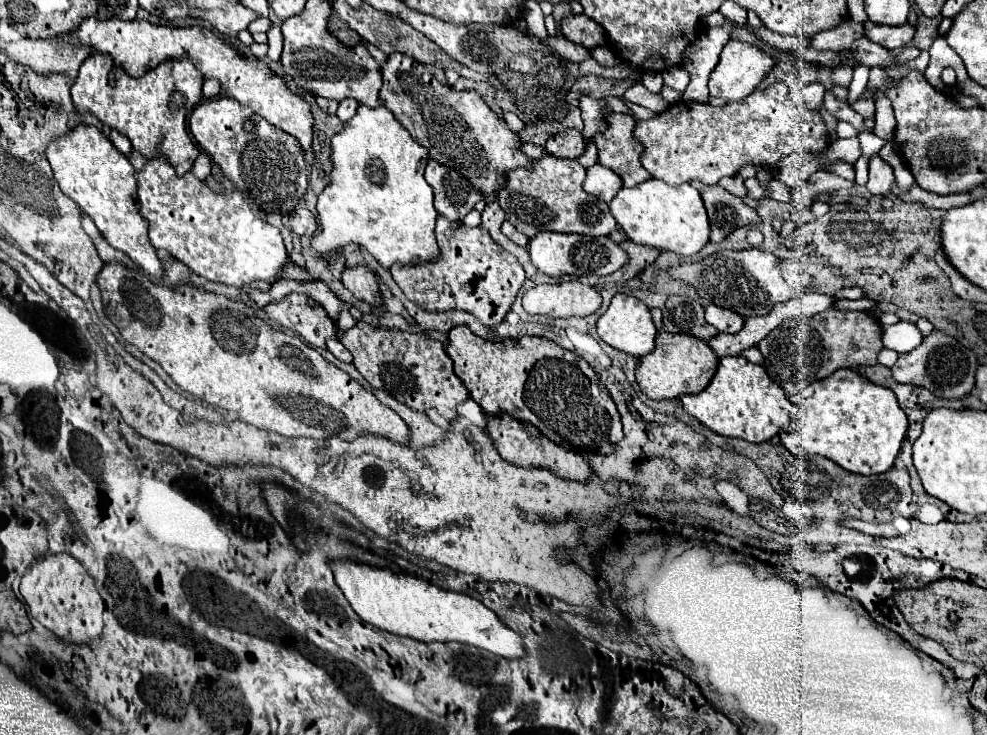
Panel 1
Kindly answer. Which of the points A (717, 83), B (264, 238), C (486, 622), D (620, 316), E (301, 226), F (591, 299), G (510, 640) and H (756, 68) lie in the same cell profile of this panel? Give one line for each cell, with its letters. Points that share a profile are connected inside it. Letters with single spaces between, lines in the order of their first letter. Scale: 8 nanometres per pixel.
A H
B
C G
D
E
F

